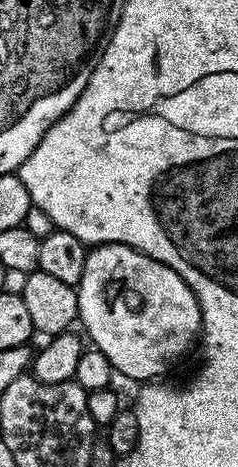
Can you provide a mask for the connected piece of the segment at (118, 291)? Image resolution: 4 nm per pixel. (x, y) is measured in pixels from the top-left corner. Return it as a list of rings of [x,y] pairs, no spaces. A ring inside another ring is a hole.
[[[100,243],[91,246],[86,253],[84,261],[84,277],[80,277],[77,288],[78,292],[78,319],[80,323],[86,326],[84,335],[87,340],[90,339],[97,350],[104,353],[104,357],[108,357],[108,361],[113,365],[115,372],[119,376],[127,375],[130,379],[142,379],[141,381],[154,381],[162,375],[177,359],[182,359],[190,351],[190,346],[199,342],[202,334],[202,304],[198,298],[192,293],[192,289],[185,283],[174,270],[168,265],[164,265],[160,261],[156,261],[152,257],[148,257],[142,251],[136,250],[134,247],[128,246],[127,243]]]

